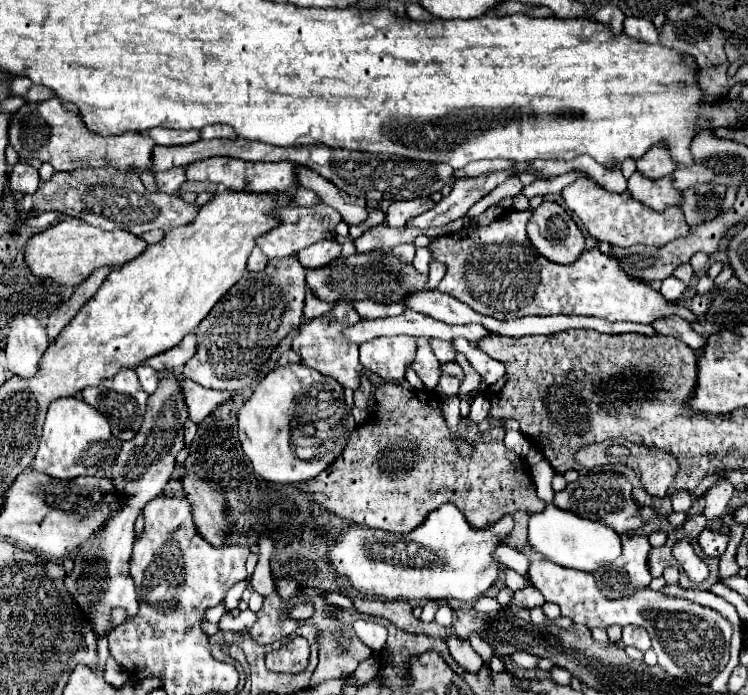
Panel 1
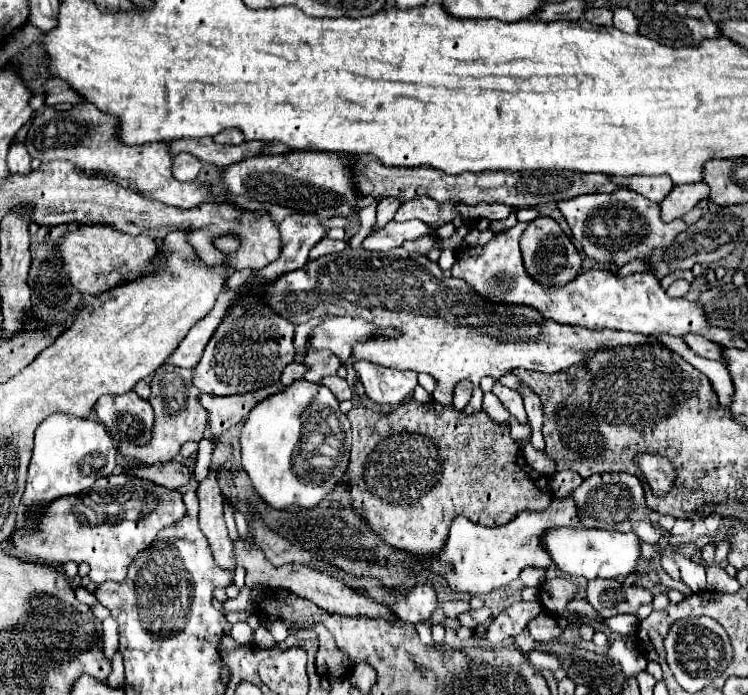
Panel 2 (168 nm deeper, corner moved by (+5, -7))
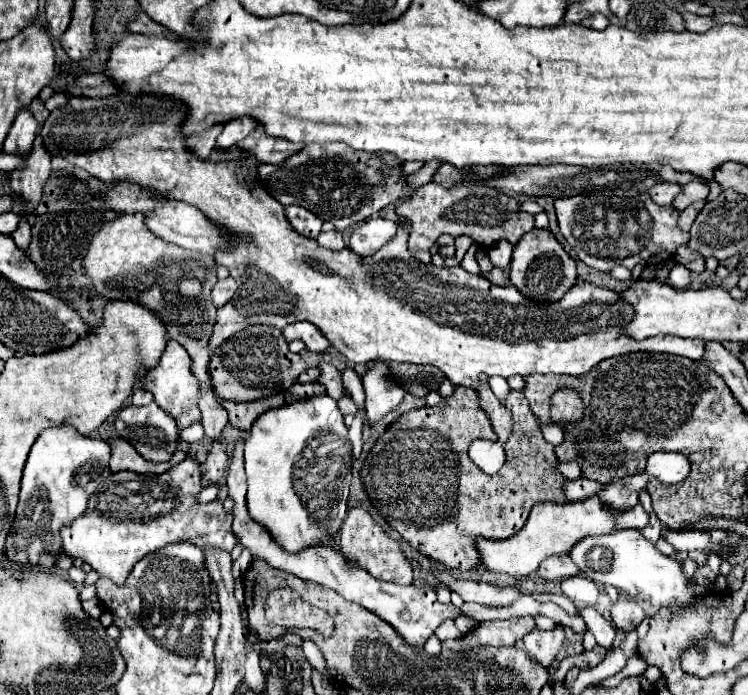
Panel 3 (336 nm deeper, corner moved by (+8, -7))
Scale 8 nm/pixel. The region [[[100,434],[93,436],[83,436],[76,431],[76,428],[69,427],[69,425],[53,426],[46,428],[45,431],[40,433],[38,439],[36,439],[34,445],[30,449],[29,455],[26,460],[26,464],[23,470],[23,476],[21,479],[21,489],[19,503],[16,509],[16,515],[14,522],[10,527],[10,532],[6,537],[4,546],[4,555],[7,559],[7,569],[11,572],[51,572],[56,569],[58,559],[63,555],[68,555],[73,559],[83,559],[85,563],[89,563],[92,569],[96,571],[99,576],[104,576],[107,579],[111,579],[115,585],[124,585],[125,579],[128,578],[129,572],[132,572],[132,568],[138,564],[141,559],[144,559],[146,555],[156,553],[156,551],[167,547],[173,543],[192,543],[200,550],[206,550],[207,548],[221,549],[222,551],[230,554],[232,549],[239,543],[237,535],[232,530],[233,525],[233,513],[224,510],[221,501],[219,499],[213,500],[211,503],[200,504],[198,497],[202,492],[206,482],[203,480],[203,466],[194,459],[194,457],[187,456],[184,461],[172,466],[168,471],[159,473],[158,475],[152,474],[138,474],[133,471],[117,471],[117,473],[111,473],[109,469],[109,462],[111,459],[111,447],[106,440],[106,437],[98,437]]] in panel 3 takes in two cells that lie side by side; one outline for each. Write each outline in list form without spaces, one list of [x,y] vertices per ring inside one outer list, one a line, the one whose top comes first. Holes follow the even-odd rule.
[[[61,425],[61,426],[53,426],[50,428],[46,428],[45,431],[40,433],[38,439],[36,439],[34,445],[30,449],[29,455],[26,460],[26,464],[23,470],[23,476],[21,479],[21,489],[20,489],[20,497],[19,503],[16,509],[16,515],[14,517],[14,522],[10,527],[10,532],[8,532],[8,536],[6,537],[5,546],[4,546],[4,555],[7,559],[7,569],[11,572],[51,572],[56,569],[56,564],[58,563],[58,559],[60,559],[63,555],[66,555],[63,548],[63,542],[61,542],[61,529],[62,527],[68,526],[72,524],[75,519],[79,519],[84,512],[86,512],[86,508],[88,506],[88,500],[93,493],[96,492],[98,485],[108,479],[111,475],[109,469],[109,462],[111,459],[111,447],[106,440],[106,437],[98,437],[100,434],[96,434],[93,436],[83,436],[81,433],[76,431],[76,428],[69,427],[69,425]]]
[[[189,456],[158,475],[138,474],[128,470],[111,473],[108,479],[98,485],[96,492],[88,500],[84,515],[75,519],[72,524],[62,527],[61,542],[64,552],[73,559],[83,559],[99,576],[111,579],[119,586],[124,585],[129,572],[132,572],[132,568],[146,555],[156,553],[173,543],[192,543],[200,550],[215,548],[230,554],[239,543],[237,535],[232,530],[233,513],[224,510],[217,498],[211,503],[199,503],[198,497],[205,484],[203,466],[194,457]]]

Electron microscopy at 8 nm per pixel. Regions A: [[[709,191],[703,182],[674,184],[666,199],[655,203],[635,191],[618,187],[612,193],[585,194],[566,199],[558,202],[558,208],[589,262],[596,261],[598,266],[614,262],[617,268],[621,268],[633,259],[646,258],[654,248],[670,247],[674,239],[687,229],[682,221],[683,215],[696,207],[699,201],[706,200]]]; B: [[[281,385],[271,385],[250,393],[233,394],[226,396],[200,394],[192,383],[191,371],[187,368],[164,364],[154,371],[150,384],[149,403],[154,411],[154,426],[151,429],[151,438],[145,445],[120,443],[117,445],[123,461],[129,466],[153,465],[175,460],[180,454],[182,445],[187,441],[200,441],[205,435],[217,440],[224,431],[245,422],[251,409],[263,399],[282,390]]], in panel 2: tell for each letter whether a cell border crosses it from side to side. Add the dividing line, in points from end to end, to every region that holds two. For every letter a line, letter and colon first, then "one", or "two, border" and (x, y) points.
A: two, border (658, 203), (659, 215), (663, 221), (668, 222), (675, 218), (681, 218)
B: two, border (199, 393), (197, 400), (206, 413), (205, 424), (207, 432)

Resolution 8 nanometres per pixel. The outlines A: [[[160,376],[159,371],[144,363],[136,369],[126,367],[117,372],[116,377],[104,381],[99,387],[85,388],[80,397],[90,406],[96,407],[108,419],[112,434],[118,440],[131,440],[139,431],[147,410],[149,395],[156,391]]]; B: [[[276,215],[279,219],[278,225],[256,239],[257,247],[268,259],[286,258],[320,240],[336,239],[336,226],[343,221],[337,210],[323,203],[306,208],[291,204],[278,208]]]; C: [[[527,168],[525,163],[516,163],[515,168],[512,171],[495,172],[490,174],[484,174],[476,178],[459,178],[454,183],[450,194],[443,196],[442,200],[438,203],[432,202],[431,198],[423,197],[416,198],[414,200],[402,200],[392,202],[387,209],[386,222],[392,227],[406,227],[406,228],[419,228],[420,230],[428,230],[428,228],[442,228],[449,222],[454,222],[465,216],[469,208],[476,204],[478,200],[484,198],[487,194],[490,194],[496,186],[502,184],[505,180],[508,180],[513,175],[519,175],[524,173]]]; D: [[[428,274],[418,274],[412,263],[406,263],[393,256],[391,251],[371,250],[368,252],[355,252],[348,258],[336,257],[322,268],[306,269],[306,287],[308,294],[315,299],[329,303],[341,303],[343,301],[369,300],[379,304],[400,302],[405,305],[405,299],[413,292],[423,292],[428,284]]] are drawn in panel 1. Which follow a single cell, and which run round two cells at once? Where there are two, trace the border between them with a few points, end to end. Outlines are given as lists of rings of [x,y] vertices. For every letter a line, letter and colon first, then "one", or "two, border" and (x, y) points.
A: two, border (135, 369), (134, 371), (139, 383), (148, 395)
B: one
C: two, border (435, 204), (430, 209), (412, 216), (405, 223), (405, 226)
D: one

